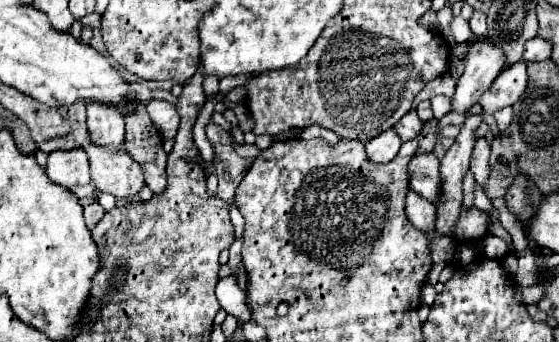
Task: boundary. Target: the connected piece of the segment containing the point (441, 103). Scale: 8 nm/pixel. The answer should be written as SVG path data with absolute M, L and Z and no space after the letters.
M436 95L432 99L432 109L434 109L434 117L442 119L450 111L450 99L446 95Z

